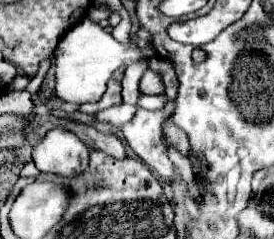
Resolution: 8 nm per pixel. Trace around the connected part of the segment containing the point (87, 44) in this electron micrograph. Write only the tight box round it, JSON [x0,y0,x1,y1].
[56,18,146,104]

